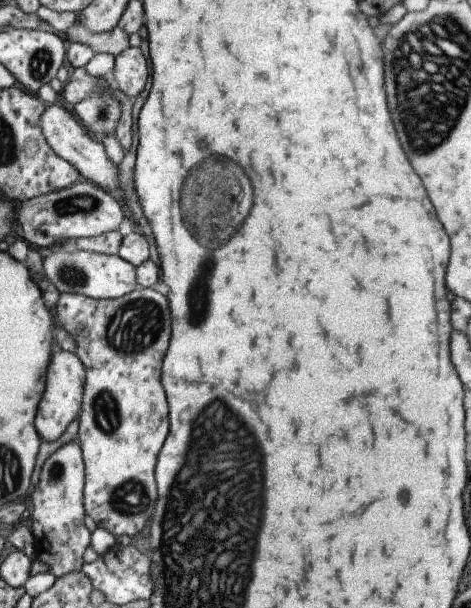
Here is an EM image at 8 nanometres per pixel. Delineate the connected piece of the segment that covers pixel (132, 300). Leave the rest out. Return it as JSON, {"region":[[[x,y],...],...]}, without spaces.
{"region":[[[137,287],[130,293],[115,299],[103,300],[93,299],[83,294],[73,294],[67,292],[59,292],[58,299],[54,305],[54,316],[49,312],[51,320],[53,320],[53,329],[62,327],[68,332],[75,343],[75,355],[82,362],[83,370],[85,370],[85,378],[83,382],[83,396],[79,413],[79,422],[77,424],[77,440],[81,448],[82,463],[84,466],[83,478],[83,510],[87,516],[96,524],[96,528],[106,530],[114,537],[126,535],[128,537],[137,534],[151,518],[153,514],[153,506],[157,500],[155,494],[155,480],[153,480],[153,468],[155,468],[155,460],[157,460],[157,452],[167,436],[167,404],[165,404],[165,396],[163,396],[163,388],[159,384],[159,374],[161,374],[161,360],[167,348],[167,340],[169,340],[169,306],[167,300],[157,294],[155,290],[149,288]]]}

